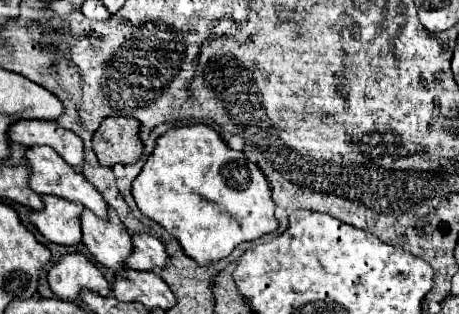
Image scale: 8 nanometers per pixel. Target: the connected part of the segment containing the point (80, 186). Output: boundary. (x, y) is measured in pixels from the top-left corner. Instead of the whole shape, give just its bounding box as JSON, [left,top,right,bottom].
[26,146,108,220]

